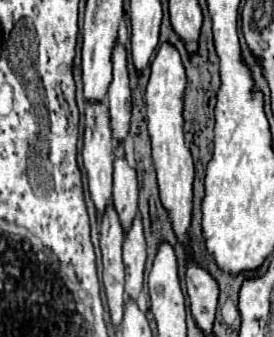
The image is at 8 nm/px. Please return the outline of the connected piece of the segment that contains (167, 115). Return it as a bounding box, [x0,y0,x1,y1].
[146,42,194,242]

